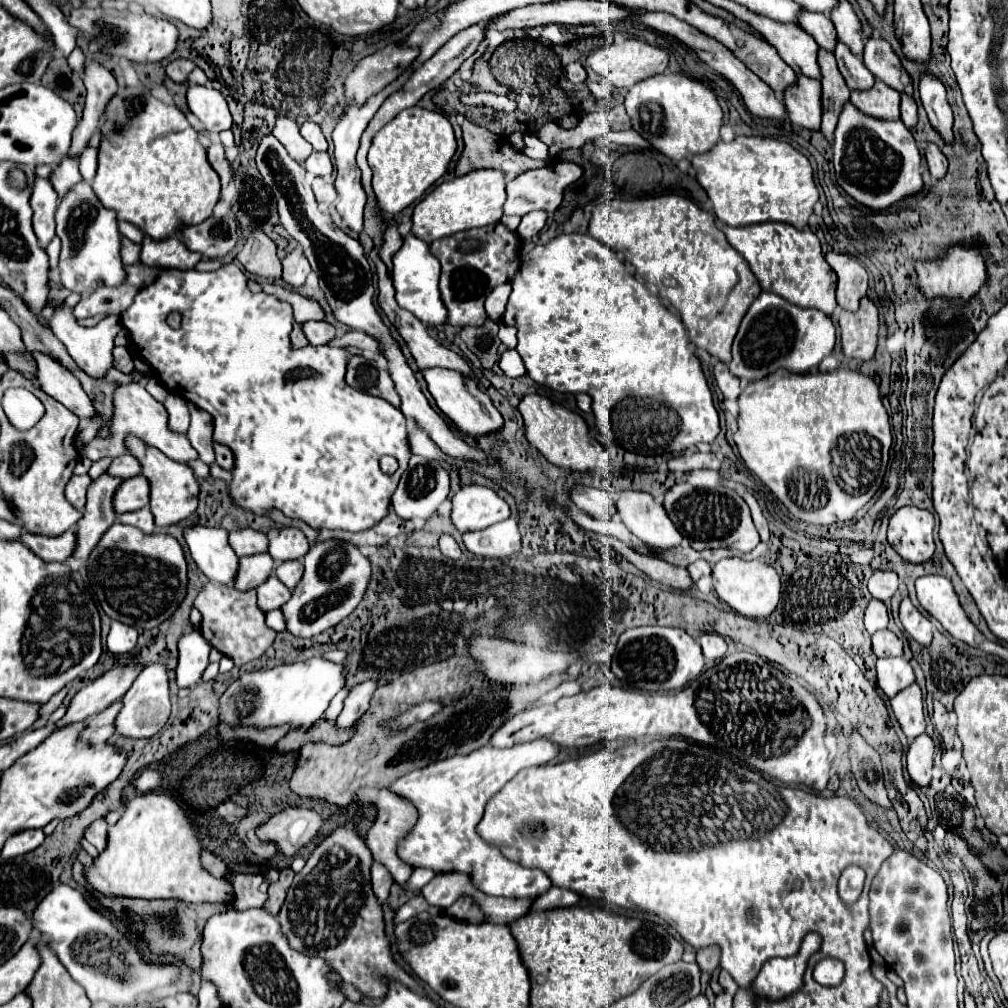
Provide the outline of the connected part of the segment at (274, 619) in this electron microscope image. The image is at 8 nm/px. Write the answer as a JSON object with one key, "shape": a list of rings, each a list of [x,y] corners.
{"shape":[[[274,610],[274,612],[268,612],[266,614],[266,624],[268,628],[272,628],[274,632],[284,632],[286,626],[284,626],[284,616],[280,610]]]}

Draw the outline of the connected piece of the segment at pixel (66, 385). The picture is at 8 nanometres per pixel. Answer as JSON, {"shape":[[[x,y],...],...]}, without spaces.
{"shape":[[[32,352],[32,356],[38,368],[38,384],[48,396],[58,400],[80,418],[94,416],[94,406],[90,398],[82,390],[76,376],[68,372],[68,368],[60,366],[58,360],[52,360],[52,356],[44,352]]]}

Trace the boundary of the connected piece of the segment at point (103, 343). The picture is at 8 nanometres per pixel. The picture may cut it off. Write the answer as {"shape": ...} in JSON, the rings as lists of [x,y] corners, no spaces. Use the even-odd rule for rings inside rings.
{"shape":[[[54,302],[52,304],[54,314],[48,320],[50,330],[54,332],[54,336],[66,346],[68,354],[74,358],[74,362],[90,376],[94,378],[102,378],[106,374],[106,370],[112,366],[112,348],[114,348],[114,336],[120,332],[120,318],[118,316],[108,316],[102,322],[98,322],[92,328],[80,326],[72,314],[72,310],[66,308],[64,302]]]}

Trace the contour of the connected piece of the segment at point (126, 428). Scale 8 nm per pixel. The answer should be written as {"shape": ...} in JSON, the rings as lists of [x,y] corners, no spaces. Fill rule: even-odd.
{"shape":[[[120,384],[114,390],[114,412],[110,418],[110,434],[106,438],[96,436],[92,442],[88,442],[84,446],[84,456],[90,460],[100,460],[104,456],[116,458],[122,454],[128,454],[128,446],[124,444],[126,436],[136,436],[140,440],[144,440],[144,444],[158,448],[162,454],[166,454],[168,458],[176,460],[176,462],[188,462],[188,460],[196,460],[196,450],[190,446],[188,438],[176,432],[168,430],[168,414],[166,408],[162,406],[162,402],[154,400],[146,390],[144,384]]]}

